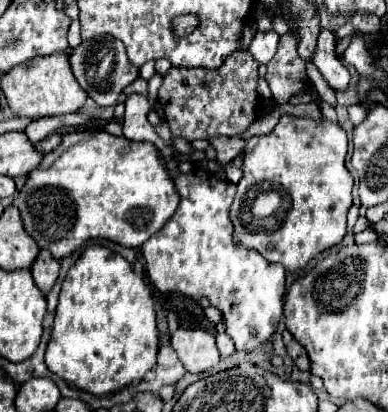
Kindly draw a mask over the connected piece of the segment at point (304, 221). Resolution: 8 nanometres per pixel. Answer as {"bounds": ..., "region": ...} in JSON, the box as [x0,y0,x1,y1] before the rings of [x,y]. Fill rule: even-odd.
{"bounds":[230,116,354,272],"region":[[[282,116],[280,122],[276,124],[276,128],[270,134],[264,136],[252,136],[244,150],[244,176],[238,182],[238,190],[232,202],[232,210],[230,210],[230,220],[234,226],[234,240],[236,244],[242,244],[246,248],[252,248],[256,252],[260,252],[266,260],[270,262],[280,262],[284,264],[286,270],[294,272],[300,270],[308,264],[308,260],[312,260],[318,252],[340,244],[340,240],[346,234],[346,214],[352,206],[352,186],[354,180],[350,176],[350,172],[344,166],[344,158],[346,158],[346,132],[340,124],[330,122],[330,120],[300,120],[296,116]],[[252,184],[274,184],[280,186],[284,192],[290,194],[292,198],[292,208],[288,210],[284,222],[280,224],[278,230],[252,230],[252,216],[242,214],[244,206],[242,206],[242,198],[246,194],[246,190]]]}

